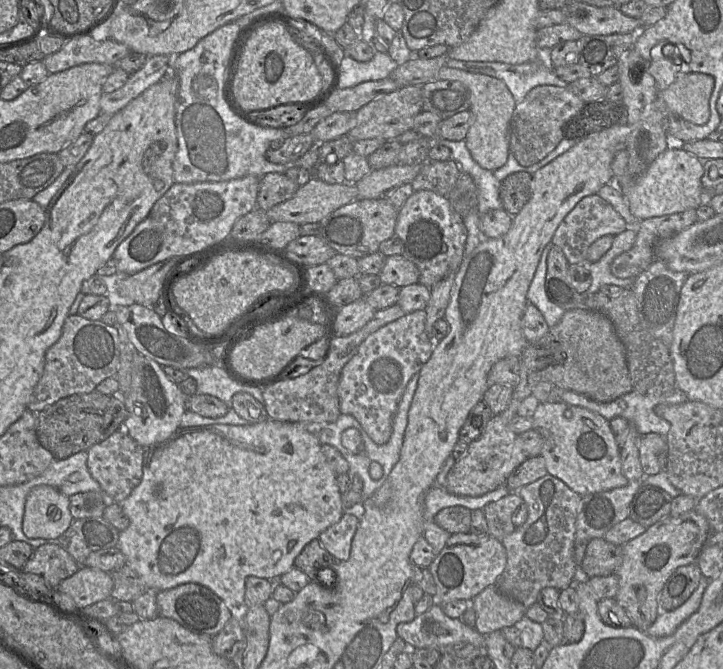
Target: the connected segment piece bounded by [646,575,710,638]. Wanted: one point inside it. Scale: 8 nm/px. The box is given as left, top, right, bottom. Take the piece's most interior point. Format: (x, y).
(667, 622)

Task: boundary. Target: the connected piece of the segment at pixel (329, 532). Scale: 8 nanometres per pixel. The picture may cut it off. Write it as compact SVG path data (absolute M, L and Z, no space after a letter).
M347 510L339 522L328 527L318 537L323 547L337 560L350 558L351 542L359 523L359 510Z

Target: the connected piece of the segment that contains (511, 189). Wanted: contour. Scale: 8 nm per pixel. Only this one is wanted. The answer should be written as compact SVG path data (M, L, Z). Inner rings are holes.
M527 172L508 175L500 184L499 197L509 215L517 215L528 202L532 193L533 176Z

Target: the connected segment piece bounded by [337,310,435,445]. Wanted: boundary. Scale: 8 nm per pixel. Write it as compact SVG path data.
M417 310L381 327L365 339L342 369L337 388L340 412L353 416L378 445L386 444L391 438L393 419L406 386L433 352L435 342L425 330L425 318L425 310Z

